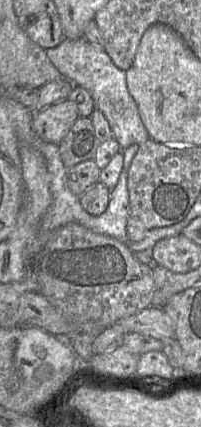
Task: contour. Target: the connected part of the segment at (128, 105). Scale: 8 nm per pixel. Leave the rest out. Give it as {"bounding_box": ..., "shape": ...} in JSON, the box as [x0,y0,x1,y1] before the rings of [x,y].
{"bounding_box":[45,37,150,149],"shape":[[[84,37],[76,40],[63,38],[59,45],[45,51],[50,62],[65,79],[74,85],[82,86],[91,94],[95,107],[107,119],[113,138],[117,140],[121,149],[133,144],[140,146],[150,139],[137,105],[128,92],[125,71],[112,62],[103,47],[90,43]]]}

